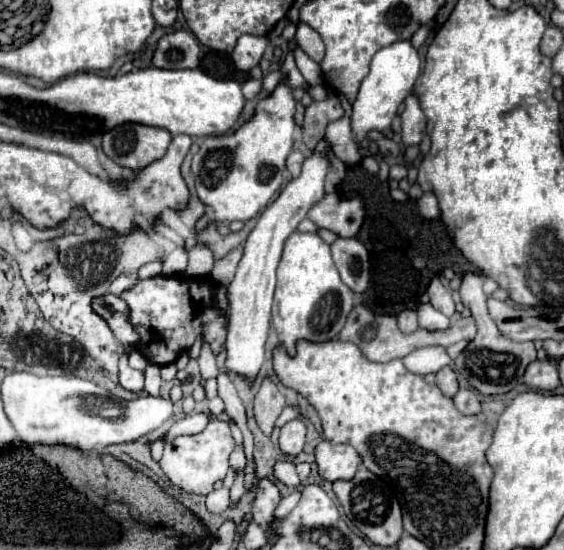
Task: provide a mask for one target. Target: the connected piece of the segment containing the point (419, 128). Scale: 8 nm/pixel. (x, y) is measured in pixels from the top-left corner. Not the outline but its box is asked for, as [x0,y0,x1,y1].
[401,96,427,146]

